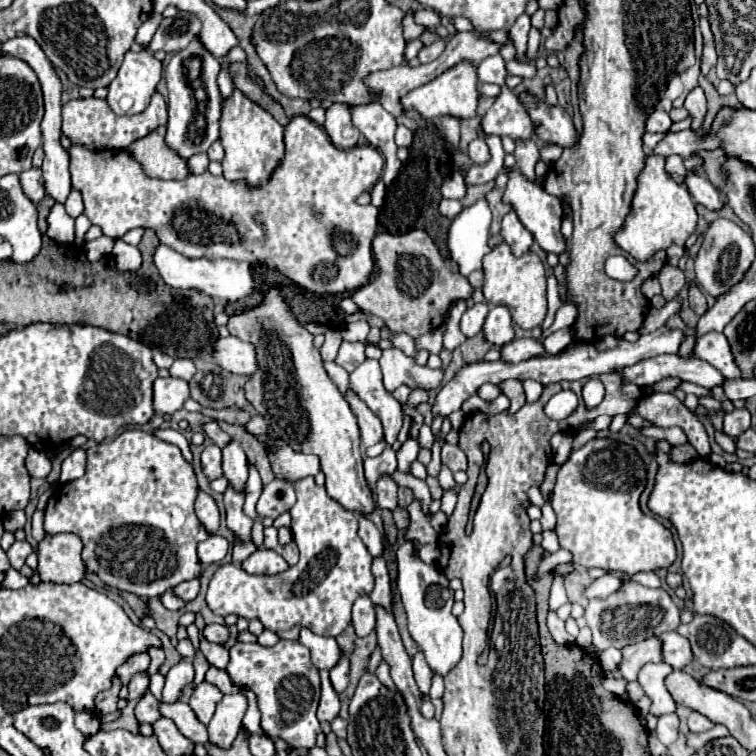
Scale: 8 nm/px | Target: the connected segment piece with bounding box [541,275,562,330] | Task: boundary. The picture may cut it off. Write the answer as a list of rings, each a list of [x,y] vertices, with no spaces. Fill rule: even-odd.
[[[554,275],[547,278],[547,315],[541,325],[541,329],[548,329],[554,321],[554,317],[558,309],[561,307],[562,302],[558,293],[558,281]]]

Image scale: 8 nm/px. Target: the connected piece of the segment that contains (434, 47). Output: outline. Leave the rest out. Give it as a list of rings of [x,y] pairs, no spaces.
[[[440,39],[440,41],[436,41],[436,43],[432,43],[432,45],[426,45],[426,47],[422,47],[422,51],[418,53],[418,59],[420,59],[420,63],[430,63],[430,61],[434,61],[442,51],[444,51],[444,41]]]

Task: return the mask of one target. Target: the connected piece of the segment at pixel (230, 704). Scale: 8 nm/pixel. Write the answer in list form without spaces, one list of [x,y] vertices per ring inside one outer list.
[[[244,693],[226,695],[214,712],[210,721],[208,741],[220,749],[228,749],[242,727],[242,717],[248,709],[248,699]]]

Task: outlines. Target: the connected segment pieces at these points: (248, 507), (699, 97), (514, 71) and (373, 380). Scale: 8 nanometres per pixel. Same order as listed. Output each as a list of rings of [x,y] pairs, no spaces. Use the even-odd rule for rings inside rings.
[[[250,465],[250,477],[246,483],[246,498],[243,506],[244,512],[252,519],[258,518],[256,503],[262,493],[263,485],[258,471],[254,465]]]
[[[696,87],[688,97],[686,97],[686,103],[684,107],[690,111],[690,117],[692,117],[692,131],[694,133],[700,133],[702,129],[702,123],[704,123],[704,117],[706,117],[706,95],[700,87]]]
[[[508,61],[508,63],[506,63],[506,75],[534,77],[534,73],[536,73],[534,63],[524,63],[524,61]]]
[[[366,359],[356,371],[352,371],[350,387],[356,389],[356,395],[382,421],[386,441],[392,445],[402,429],[402,405],[392,397],[390,391],[386,391],[378,361]]]

